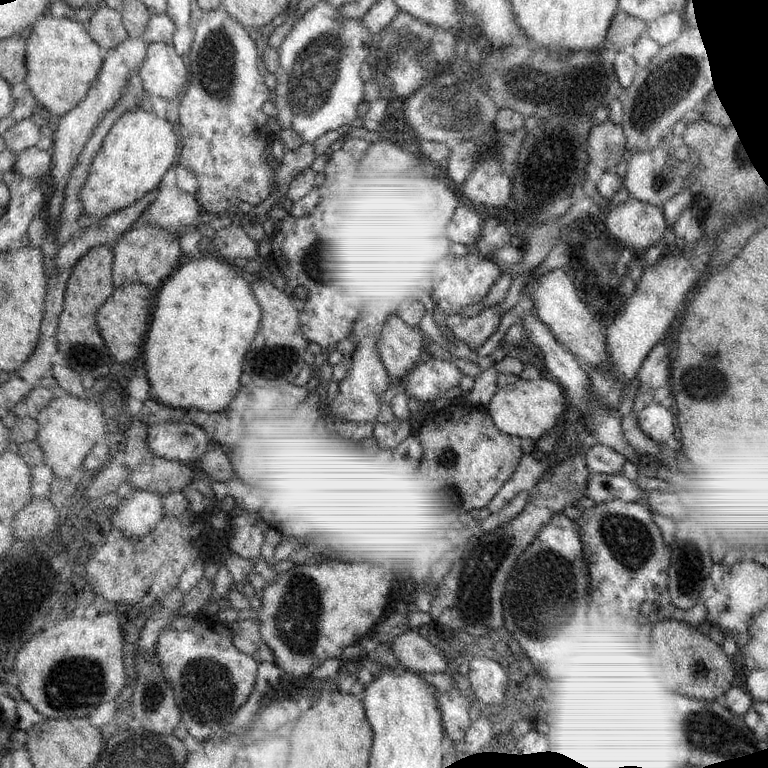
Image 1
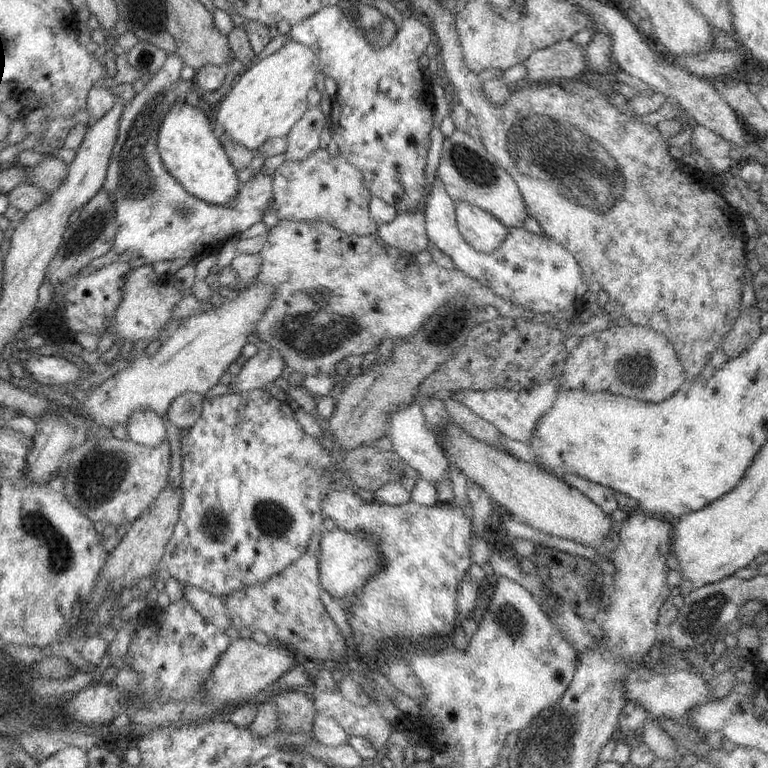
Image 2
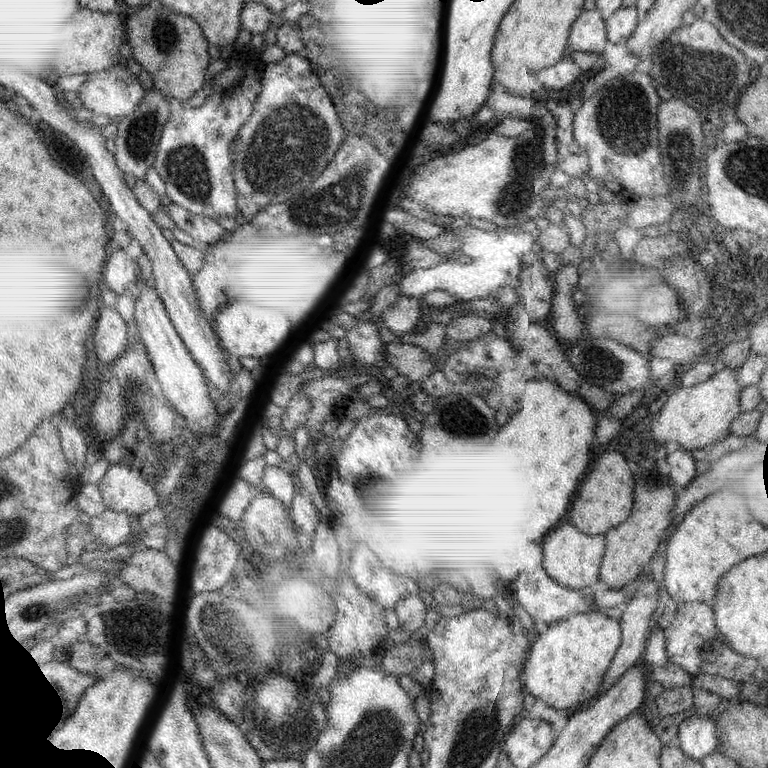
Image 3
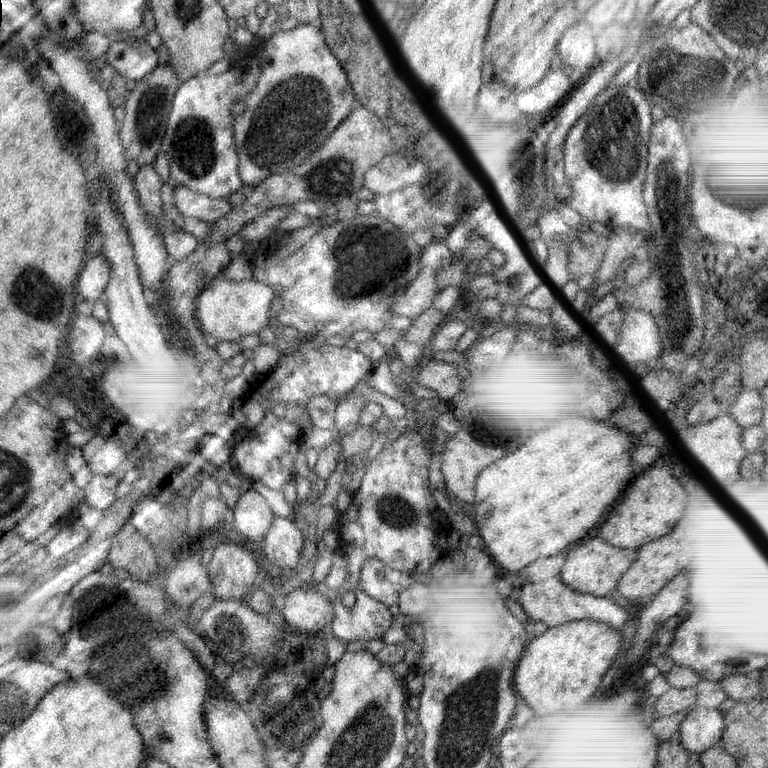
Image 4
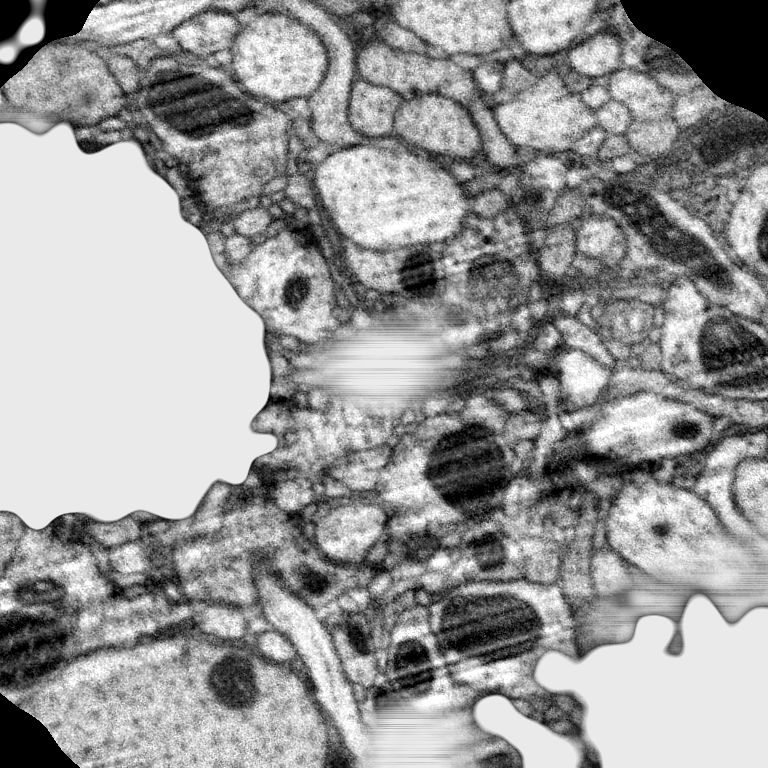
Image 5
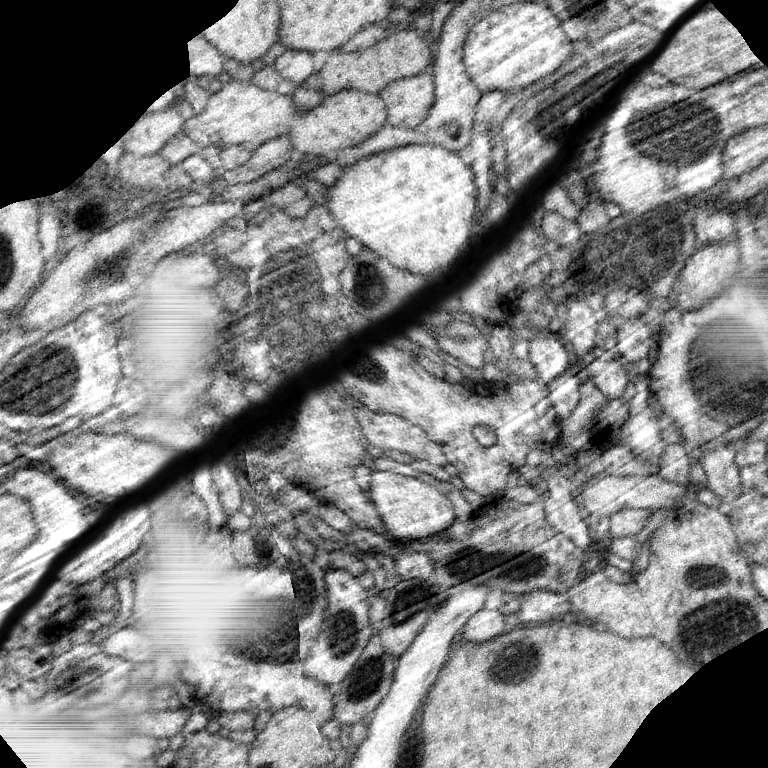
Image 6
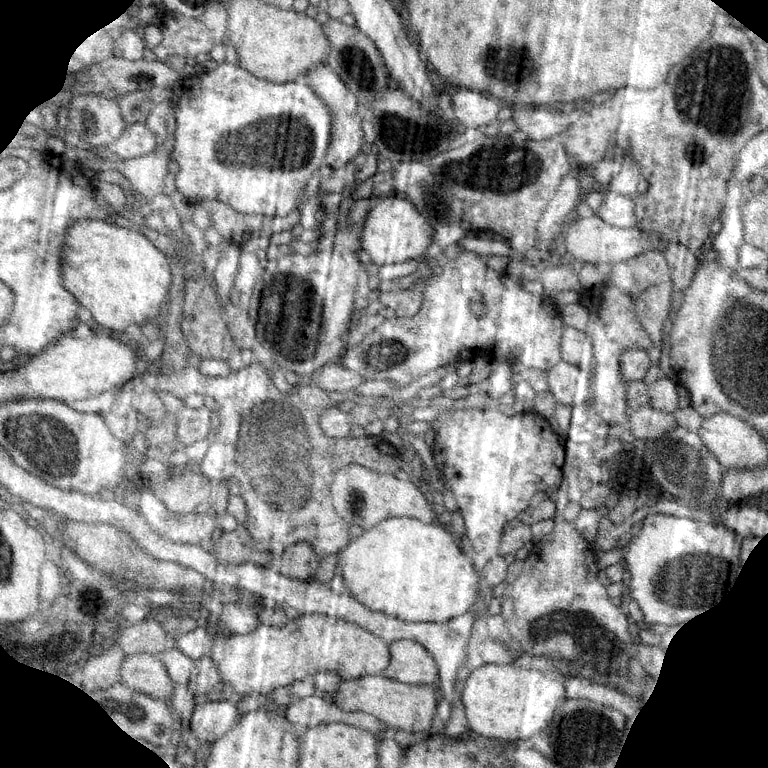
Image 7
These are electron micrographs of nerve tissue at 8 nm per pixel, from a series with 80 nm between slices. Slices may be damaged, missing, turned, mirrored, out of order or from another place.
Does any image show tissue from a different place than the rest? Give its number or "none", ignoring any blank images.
2

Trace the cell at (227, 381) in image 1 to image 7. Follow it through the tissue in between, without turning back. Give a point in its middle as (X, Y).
(404, 567)

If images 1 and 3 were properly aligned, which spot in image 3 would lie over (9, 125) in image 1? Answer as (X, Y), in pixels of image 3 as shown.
(685, 712)

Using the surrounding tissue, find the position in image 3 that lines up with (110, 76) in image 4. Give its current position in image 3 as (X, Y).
(94, 113)

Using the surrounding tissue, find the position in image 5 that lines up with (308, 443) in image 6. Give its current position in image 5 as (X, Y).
(428, 496)

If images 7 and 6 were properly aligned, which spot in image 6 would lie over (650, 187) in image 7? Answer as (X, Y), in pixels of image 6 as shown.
(652, 545)

